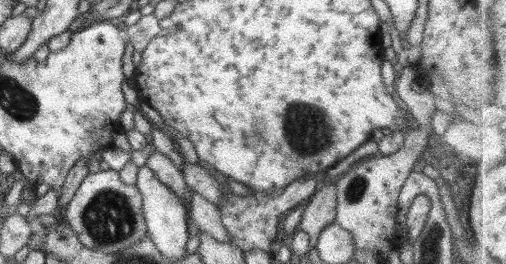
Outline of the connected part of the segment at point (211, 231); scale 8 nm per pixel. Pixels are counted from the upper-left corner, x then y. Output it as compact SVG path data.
M194 192L192 201L190 201L190 210L188 212L192 224L199 228L200 232L205 232L213 239L222 243L230 243L231 234L222 224L222 219L218 207L209 203L204 197Z

